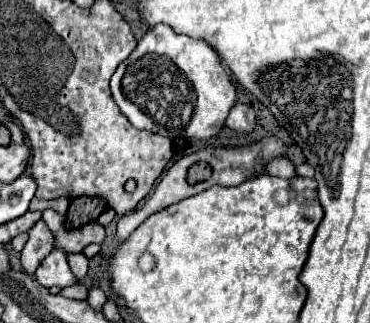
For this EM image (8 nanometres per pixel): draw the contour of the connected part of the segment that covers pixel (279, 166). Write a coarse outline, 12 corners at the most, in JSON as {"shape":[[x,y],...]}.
{"shape":[[274,157],[264,173],[292,179],[296,175],[292,161]]}

